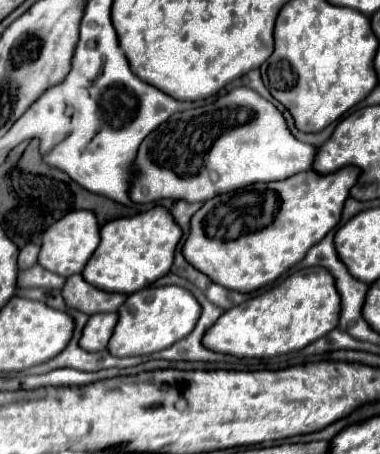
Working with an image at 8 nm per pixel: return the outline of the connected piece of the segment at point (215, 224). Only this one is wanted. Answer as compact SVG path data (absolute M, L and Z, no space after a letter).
M346 166L326 176L308 170L298 172L280 182L252 184L206 200L204 206L190 218L190 234L182 246L182 256L188 264L206 274L214 284L220 284L228 290L254 292L258 288L270 286L296 262L300 262L310 246L320 242L326 236L326 232L330 232L338 224L342 206L348 198L350 188L358 180L358 174L360 170L356 166Z

